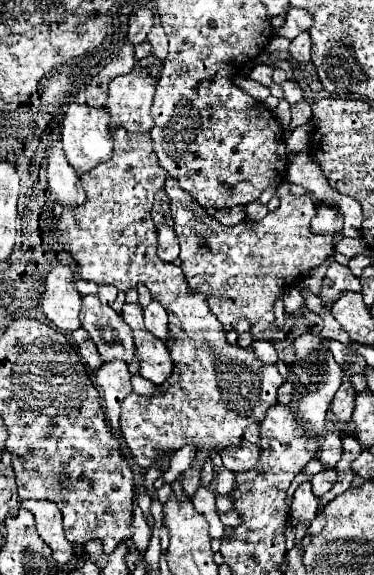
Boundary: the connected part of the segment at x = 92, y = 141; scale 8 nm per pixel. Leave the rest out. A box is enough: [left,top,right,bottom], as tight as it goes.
[62,103,112,175]

